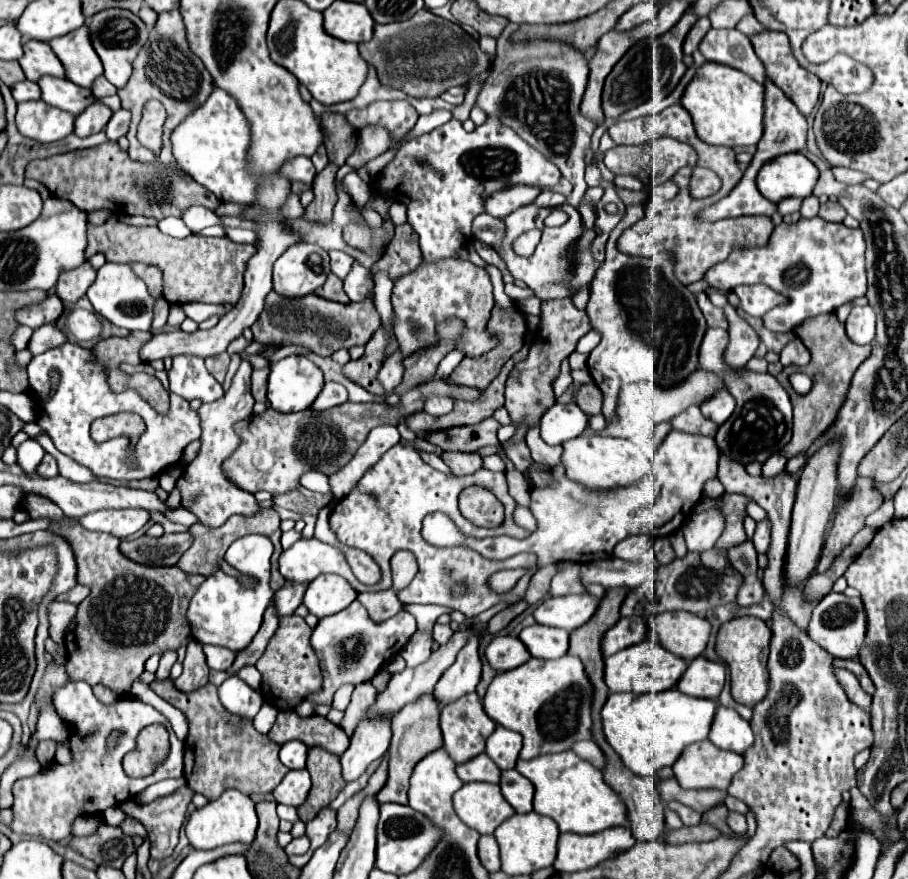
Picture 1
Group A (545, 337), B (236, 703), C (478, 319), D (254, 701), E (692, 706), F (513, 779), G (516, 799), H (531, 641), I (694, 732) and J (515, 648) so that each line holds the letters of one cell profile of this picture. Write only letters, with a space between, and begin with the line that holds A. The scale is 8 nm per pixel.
A
B D
C
E I
F G
H
J

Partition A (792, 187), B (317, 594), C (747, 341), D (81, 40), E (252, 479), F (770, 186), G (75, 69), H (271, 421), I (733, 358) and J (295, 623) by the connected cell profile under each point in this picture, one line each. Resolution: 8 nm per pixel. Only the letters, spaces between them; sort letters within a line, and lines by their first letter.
A F
B
C I
D G
E H
J

